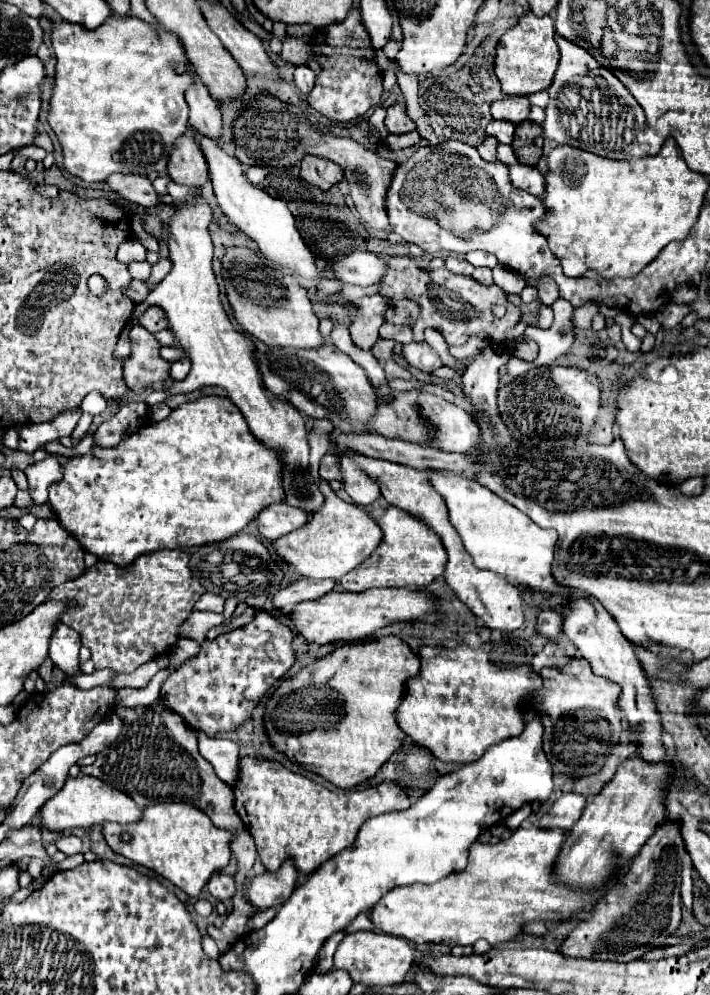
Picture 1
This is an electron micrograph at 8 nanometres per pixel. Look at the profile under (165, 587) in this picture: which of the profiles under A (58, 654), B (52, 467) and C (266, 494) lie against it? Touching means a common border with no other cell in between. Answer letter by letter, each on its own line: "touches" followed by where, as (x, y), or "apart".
A: touches (74, 629)
B: apart
C: touches (162, 549)

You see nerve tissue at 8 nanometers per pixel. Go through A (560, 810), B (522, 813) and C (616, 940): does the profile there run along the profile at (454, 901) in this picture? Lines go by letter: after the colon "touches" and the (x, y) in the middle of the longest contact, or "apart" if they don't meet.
A: touches (552, 828)
B: touches (520, 823)
C: touches (595, 904)

